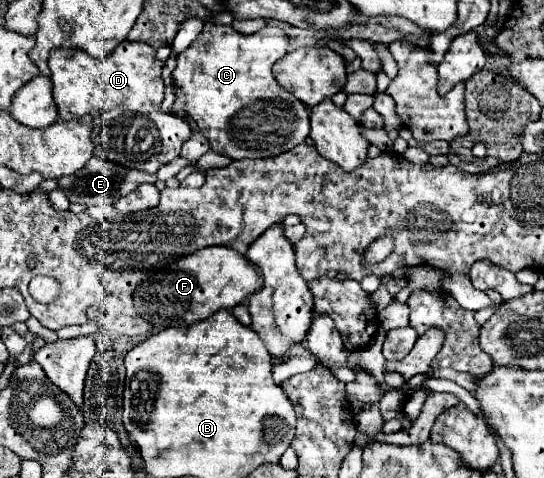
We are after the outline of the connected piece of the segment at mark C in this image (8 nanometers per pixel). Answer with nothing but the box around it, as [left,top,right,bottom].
[172,21,310,159]

